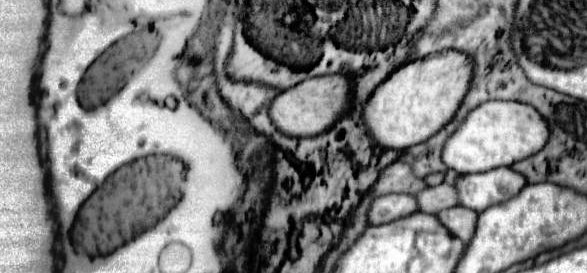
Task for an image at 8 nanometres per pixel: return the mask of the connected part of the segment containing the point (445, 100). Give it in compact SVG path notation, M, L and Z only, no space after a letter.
M448 49L442 53L416 59L394 71L366 101L364 117L376 143L386 149L408 149L436 135L452 121L472 83L472 59L462 51Z

